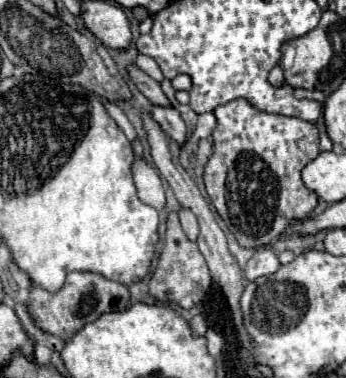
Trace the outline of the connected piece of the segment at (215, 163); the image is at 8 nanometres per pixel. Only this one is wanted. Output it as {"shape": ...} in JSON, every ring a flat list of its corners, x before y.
{"shape":[[243,99,215,109,215,153,205,167,207,193,243,247,261,249,285,235,293,219,305,219,317,205,317,195,301,181,303,167,319,155,319,135,313,123,285,115,265,115]]}

